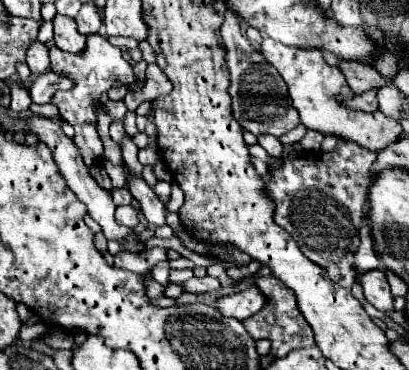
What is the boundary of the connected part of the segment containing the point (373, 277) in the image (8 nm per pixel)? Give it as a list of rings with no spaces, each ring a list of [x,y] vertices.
[[[369,270],[367,274],[359,276],[367,302],[371,302],[379,312],[389,314],[393,312],[393,294],[389,290],[389,282],[381,270]]]

